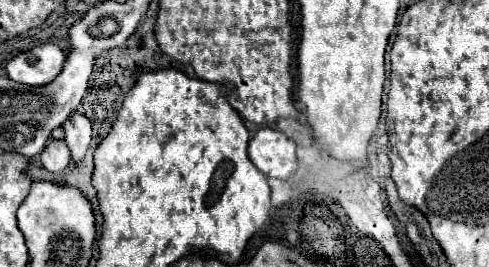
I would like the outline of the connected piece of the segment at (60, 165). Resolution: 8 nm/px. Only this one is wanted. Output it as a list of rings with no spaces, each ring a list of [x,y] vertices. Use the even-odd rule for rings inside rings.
[[[50,140],[40,154],[42,166],[50,172],[62,172],[70,164],[70,148],[64,140]]]

